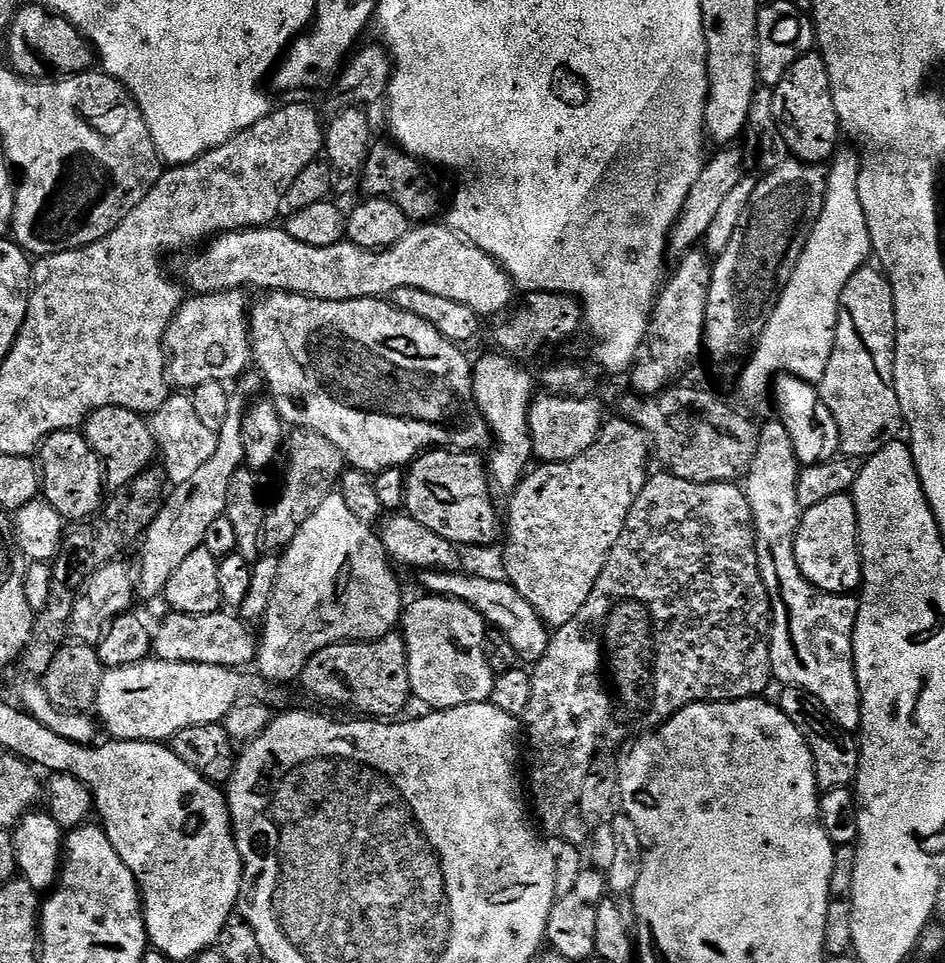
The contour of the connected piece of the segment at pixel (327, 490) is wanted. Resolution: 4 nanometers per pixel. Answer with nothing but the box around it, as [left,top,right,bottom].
[263,430,346,550]

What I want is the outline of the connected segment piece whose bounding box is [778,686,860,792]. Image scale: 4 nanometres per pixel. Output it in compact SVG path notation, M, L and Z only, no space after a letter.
M791 686L783 689L784 693L778 697L780 709L798 726L802 738L812 751L812 757L816 763L816 787L817 789L829 792L835 788L847 788L855 785L858 766L860 765L860 744L857 737L850 732L843 732L834 721L831 714L822 706L814 694L810 694L801 688Z

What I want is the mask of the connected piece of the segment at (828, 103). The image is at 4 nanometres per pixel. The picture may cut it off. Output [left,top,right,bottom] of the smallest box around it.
[778,54,842,166]

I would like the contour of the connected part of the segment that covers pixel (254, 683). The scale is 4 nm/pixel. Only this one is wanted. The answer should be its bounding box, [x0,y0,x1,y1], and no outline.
[94,658,269,742]

